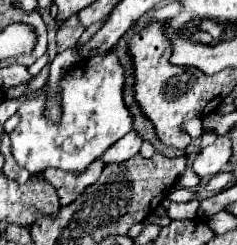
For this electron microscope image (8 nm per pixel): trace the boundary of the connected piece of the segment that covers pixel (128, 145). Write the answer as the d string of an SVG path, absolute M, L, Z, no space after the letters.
M129 131L129 135L125 135L125 139L119 139L119 143L109 147L109 151L105 151L105 155L101 159L103 159L105 165L109 165L109 163L125 163L133 155L139 153L141 143L143 143L141 137L135 131Z

